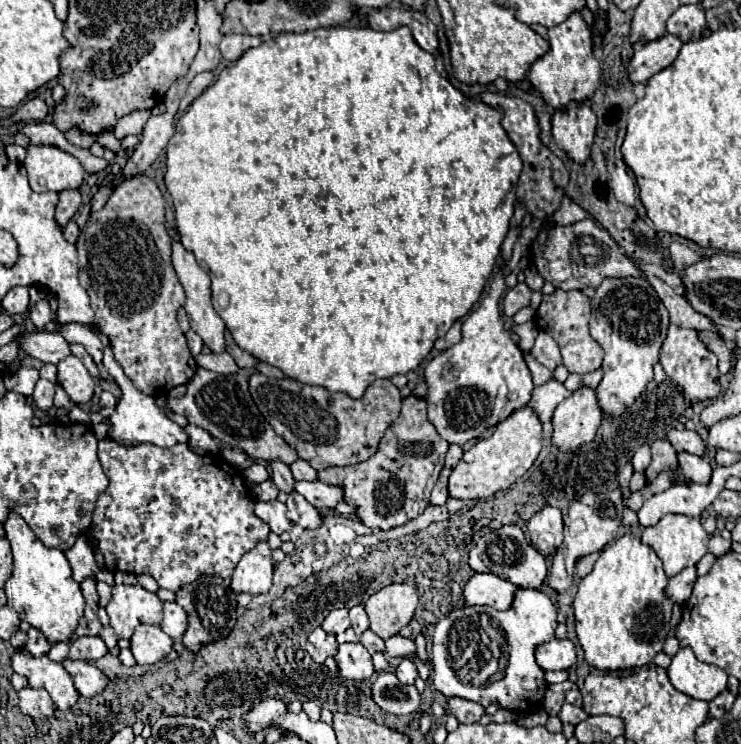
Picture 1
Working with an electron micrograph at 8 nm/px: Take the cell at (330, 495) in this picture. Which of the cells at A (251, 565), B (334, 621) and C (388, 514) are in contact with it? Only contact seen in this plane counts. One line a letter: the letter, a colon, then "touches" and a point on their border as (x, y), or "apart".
A: apart
B: apart
C: touches (332, 485)

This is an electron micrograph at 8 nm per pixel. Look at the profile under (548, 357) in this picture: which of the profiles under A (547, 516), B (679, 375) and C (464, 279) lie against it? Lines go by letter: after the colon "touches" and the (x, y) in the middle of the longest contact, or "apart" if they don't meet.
A: apart
B: apart
C: apart

